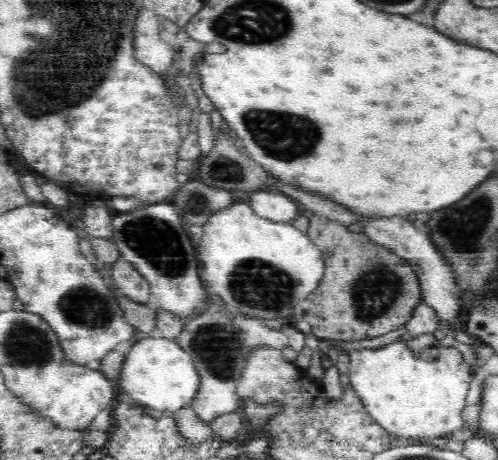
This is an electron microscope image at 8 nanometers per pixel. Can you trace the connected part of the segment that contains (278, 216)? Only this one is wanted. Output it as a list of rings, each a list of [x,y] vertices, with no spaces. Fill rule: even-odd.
[[[278,190],[270,192],[254,192],[252,194],[252,206],[260,216],[271,218],[272,220],[290,221],[295,218],[299,204],[286,193]]]

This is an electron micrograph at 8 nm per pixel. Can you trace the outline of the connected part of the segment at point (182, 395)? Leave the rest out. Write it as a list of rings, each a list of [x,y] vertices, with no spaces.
[[[157,333],[137,337],[129,346],[120,365],[120,374],[113,384],[117,394],[126,394],[143,408],[157,414],[180,410],[184,404],[192,401],[200,383],[189,354],[177,342]]]

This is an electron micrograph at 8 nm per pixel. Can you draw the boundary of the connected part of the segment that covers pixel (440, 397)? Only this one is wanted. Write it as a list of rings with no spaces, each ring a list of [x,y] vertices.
[[[401,336],[381,348],[360,348],[347,354],[350,382],[364,398],[372,417],[392,438],[434,442],[468,424],[462,419],[461,412],[473,373],[456,346],[439,347],[437,356],[424,359],[413,354]]]

